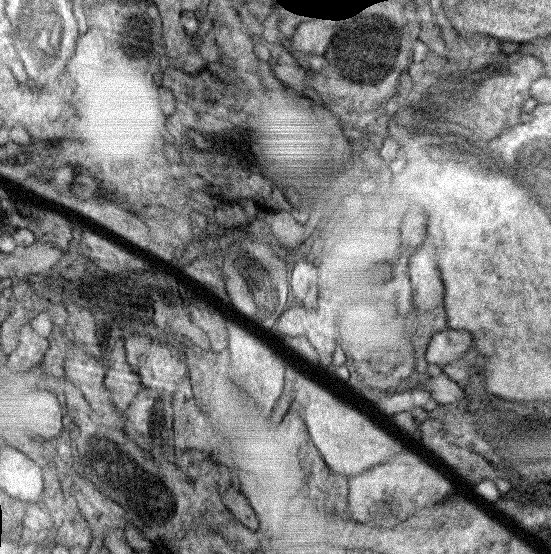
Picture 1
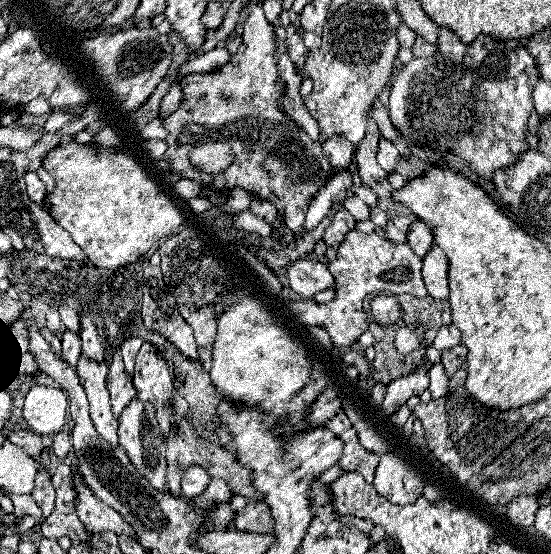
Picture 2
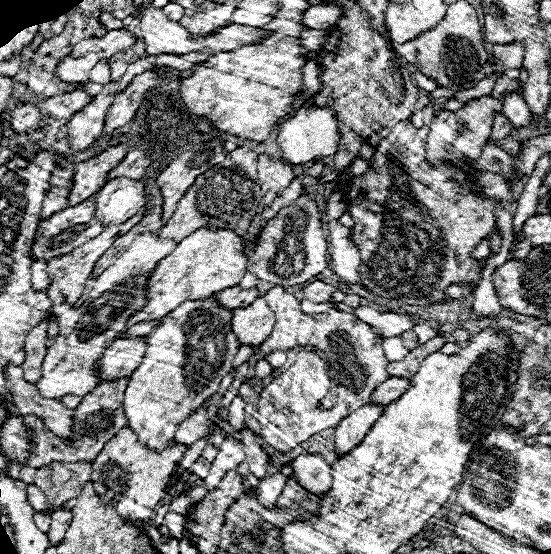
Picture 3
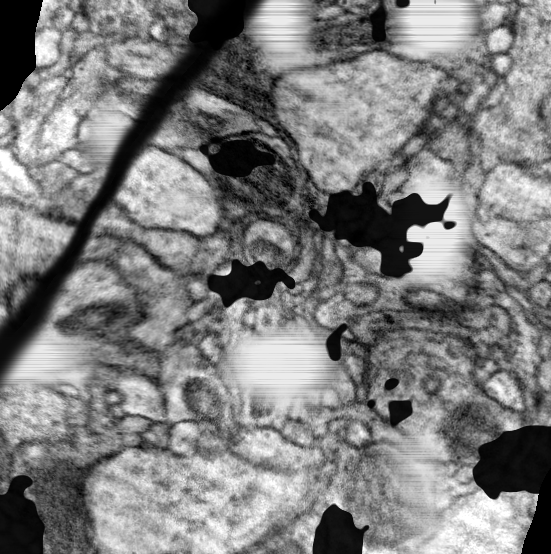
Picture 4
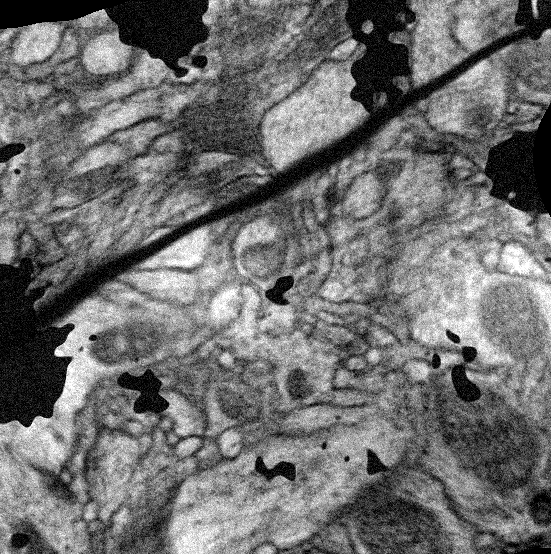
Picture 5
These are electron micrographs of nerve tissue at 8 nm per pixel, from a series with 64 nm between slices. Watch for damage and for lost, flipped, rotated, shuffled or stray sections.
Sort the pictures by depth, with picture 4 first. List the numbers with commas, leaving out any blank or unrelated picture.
4, 5, 2, 1, 3

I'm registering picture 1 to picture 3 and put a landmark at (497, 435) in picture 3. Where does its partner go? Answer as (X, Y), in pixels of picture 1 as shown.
(505, 145)

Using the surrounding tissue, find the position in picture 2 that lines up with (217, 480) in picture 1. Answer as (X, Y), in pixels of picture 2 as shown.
(217, 495)

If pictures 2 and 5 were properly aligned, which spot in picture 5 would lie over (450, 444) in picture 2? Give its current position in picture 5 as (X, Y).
(141, 489)

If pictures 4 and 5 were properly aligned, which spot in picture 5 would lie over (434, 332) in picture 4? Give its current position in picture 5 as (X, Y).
(431, 245)

